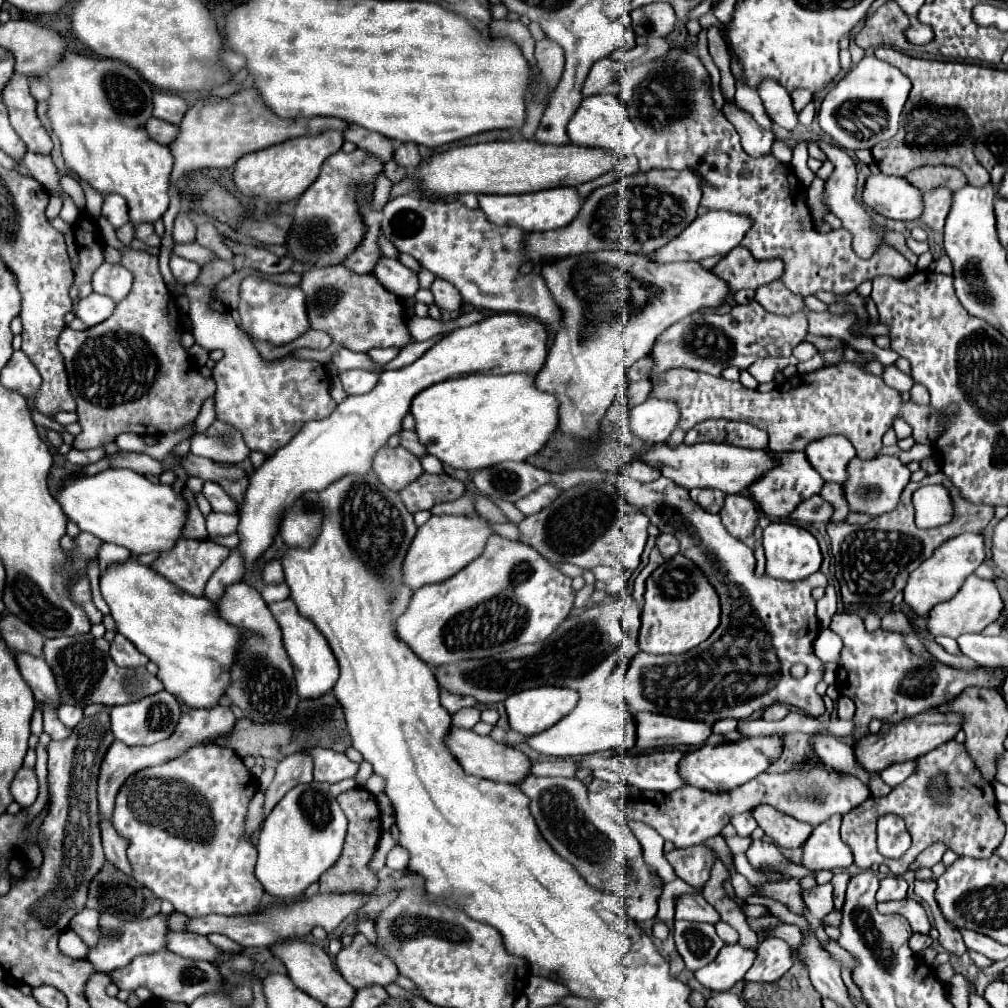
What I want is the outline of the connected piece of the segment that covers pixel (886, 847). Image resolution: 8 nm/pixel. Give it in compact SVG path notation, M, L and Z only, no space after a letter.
M887 813L877 821L877 845L879 853L885 857L901 857L909 849L909 833L901 817Z

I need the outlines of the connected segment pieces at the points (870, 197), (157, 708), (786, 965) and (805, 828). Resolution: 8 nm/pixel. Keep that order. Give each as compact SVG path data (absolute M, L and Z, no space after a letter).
M871 175L865 183L865 193L863 193L863 201L875 209L877 213L889 217L889 219L897 219L897 221L915 221L921 217L923 213L923 191L913 187L905 177L895 177L895 175Z
M159 691L129 705L111 709L111 731L125 745L153 745L173 735L181 717L181 705L169 691Z
M769 939L757 947L757 961L749 969L747 979L755 983L773 983L779 981L791 967L791 947L781 939Z
M759 805L751 813L765 835L769 835L771 841L783 849L803 847L803 843L813 833L811 825L805 825L785 813L777 813L777 809L769 809L767 805Z

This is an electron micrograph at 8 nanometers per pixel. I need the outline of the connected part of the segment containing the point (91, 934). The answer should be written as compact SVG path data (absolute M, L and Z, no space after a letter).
M81 909L69 923L69 927L87 943L87 947L97 945L99 941L99 913L95 909Z

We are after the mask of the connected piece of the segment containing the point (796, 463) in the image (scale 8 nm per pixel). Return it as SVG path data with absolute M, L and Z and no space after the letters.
M771 451L767 455L769 455L769 459L779 459L779 463L773 469L769 469L761 479L757 479L755 483L749 485L749 495L761 507L761 511L765 515L787 517L795 509L795 505L805 501L805 497L817 495L825 481L809 465L809 461L805 459L805 453L775 453L775 451Z

